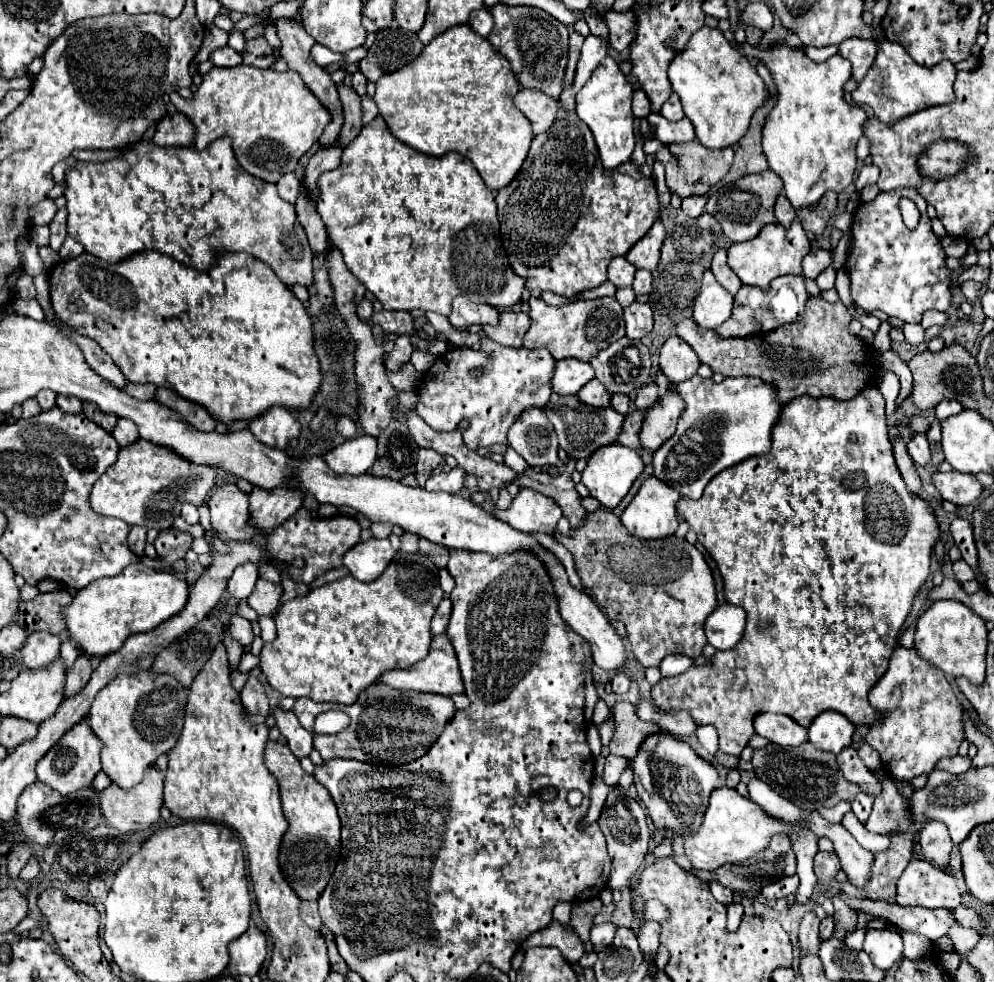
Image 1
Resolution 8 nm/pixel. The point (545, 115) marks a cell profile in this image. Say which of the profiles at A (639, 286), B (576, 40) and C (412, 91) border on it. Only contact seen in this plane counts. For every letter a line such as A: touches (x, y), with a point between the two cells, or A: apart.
A: apart
B: apart
C: touches (523, 113)

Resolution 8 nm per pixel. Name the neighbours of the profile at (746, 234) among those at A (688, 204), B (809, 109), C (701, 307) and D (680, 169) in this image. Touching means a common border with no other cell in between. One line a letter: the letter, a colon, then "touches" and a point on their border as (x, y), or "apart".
A: touches (705, 203)
B: touches (778, 177)
C: apart
D: touches (712, 188)

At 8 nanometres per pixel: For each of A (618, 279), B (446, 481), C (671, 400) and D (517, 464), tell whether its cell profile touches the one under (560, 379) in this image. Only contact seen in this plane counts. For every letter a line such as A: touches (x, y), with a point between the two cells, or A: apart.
A: apart
B: apart
C: apart
D: apart

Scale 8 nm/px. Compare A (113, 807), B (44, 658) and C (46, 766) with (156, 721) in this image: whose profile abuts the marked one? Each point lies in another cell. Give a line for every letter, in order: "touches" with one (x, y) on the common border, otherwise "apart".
A: touches (136, 784)
B: apart
C: touches (99, 740)

